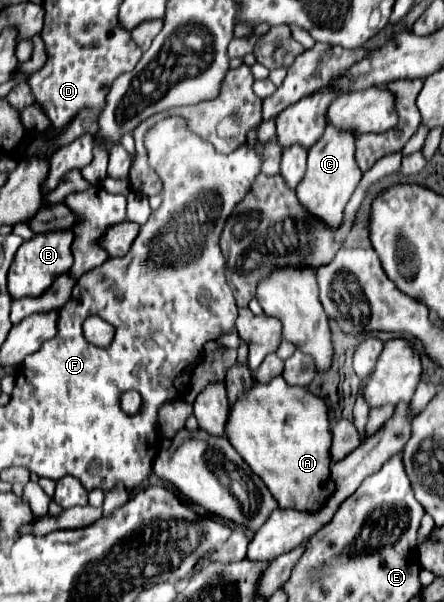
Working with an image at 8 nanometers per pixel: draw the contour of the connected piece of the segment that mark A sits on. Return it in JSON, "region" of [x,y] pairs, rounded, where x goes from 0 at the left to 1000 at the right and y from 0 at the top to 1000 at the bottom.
{"region":[[[622,625],[604,638],[572,638],[550,658],[532,664],[518,681],[518,698],[509,704],[509,724],[550,767],[599,801],[613,824],[626,831],[631,844],[667,844],[716,850],[734,837],[739,824],[752,817],[752,801],[743,797],[743,738],[748,718],[739,708],[739,678],[730,664],[707,658],[694,645],[653,641],[635,625]]]}

